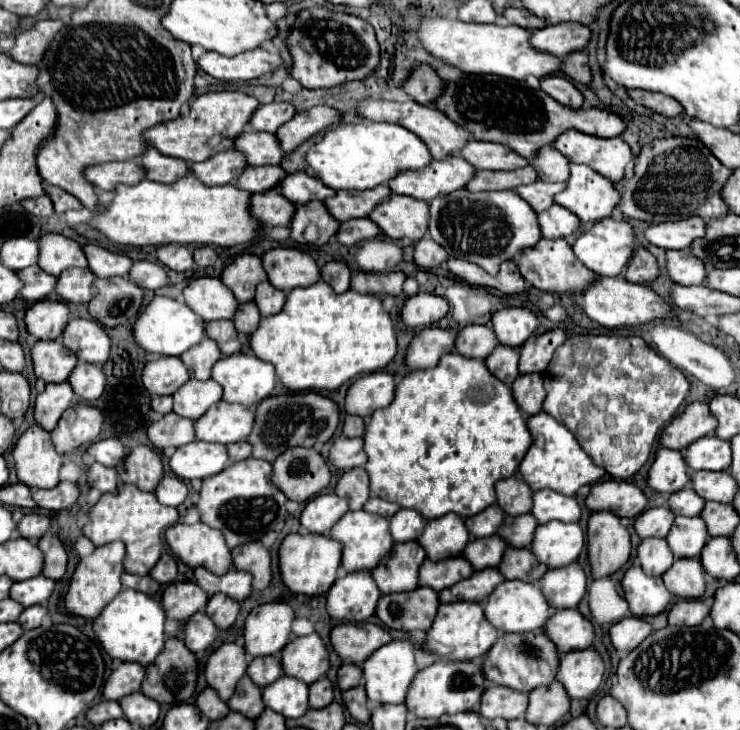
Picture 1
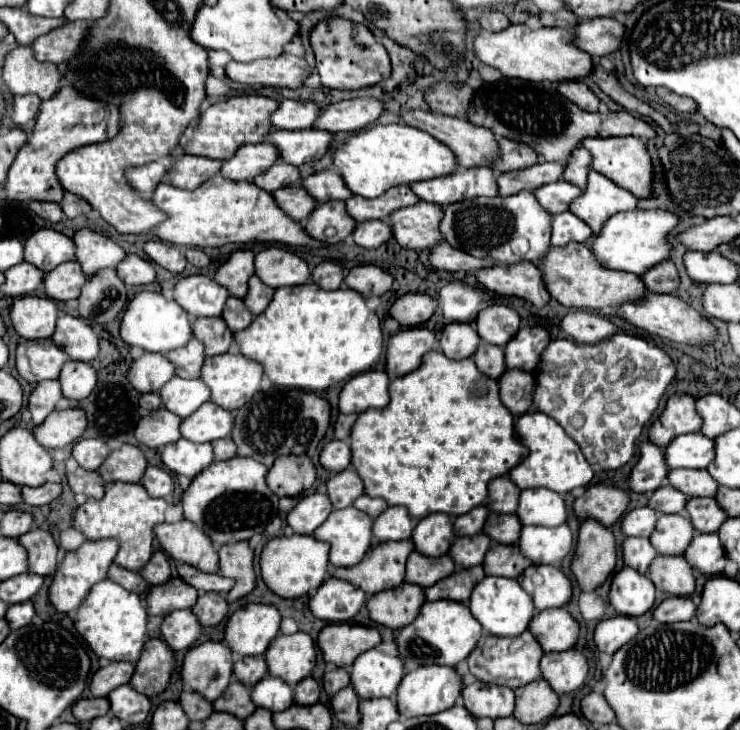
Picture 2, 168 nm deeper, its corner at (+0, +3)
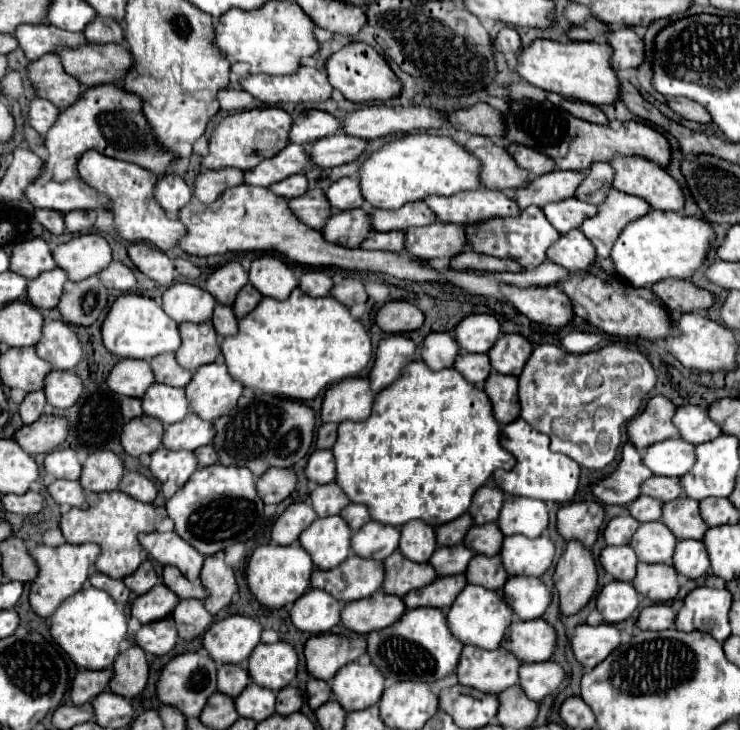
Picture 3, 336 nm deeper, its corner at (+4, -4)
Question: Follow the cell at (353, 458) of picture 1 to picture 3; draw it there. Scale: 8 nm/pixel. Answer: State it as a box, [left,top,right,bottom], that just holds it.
[306,450,336,484]

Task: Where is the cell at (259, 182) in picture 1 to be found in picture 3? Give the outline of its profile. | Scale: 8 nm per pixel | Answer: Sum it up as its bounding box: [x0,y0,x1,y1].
[268,174,306,198]

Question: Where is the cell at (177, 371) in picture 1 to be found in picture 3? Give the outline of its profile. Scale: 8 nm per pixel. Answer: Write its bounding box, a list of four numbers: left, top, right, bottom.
[108,360,154,398]

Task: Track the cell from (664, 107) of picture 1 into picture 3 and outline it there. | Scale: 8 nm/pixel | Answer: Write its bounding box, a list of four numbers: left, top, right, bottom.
[668,98,710,124]

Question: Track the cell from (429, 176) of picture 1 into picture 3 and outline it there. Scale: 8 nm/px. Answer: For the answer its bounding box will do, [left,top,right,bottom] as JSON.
[424,190,520,224]

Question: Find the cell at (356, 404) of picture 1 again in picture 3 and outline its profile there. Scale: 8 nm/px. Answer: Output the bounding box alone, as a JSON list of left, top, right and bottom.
[322,378,374,424]

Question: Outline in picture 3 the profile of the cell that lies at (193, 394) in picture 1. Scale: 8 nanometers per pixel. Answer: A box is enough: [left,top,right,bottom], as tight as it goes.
[142,382,190,426]

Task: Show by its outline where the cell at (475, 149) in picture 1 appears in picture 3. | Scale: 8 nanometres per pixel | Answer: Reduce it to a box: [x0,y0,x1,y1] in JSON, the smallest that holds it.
[508,144,554,176]

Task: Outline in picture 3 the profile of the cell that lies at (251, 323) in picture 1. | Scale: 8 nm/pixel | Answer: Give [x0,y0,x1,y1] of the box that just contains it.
[212,304,238,336]

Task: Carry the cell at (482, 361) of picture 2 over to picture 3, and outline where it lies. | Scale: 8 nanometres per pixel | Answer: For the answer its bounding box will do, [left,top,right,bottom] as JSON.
[454,350,492,386]

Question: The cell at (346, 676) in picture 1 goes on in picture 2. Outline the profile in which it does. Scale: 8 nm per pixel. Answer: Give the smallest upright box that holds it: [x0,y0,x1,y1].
[322,667,350,697]

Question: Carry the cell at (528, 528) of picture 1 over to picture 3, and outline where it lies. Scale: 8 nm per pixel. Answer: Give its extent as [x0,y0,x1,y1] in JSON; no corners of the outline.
[464,524,504,554]

